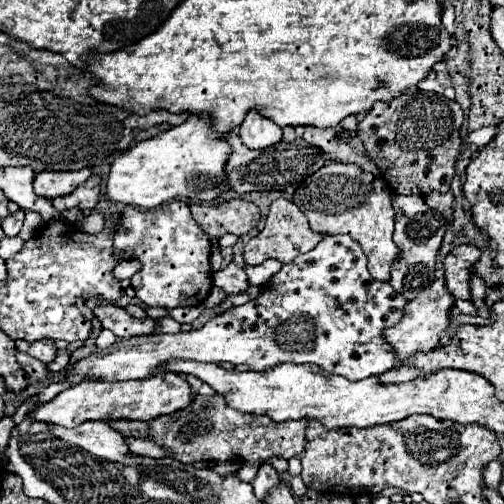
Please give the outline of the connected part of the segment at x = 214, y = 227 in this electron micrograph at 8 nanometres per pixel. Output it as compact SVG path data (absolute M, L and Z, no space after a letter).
M228 200L220 204L190 204L196 224L214 238L220 238L228 232L246 234L250 232L260 218L258 206L246 200Z

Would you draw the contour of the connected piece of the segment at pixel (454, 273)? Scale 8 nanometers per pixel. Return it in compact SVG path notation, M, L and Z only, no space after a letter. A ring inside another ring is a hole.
M458 246L444 258L444 278L446 278L446 290L454 298L470 300L470 268L476 262L476 248L474 246Z

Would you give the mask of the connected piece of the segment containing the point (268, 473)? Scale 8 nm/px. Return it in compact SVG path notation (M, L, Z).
M262 464L254 482L252 482L252 488L254 488L254 496L260 500L260 502L266 502L266 496L268 492L280 482L276 470L270 466L270 464Z

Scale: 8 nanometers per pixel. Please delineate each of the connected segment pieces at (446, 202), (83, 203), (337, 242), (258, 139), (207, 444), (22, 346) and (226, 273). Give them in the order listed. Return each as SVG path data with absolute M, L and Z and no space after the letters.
M432 192L430 196L426 196L426 204L428 204L432 210L438 210L438 212L440 212L442 216L446 216L448 220L452 220L452 202L454 202L452 192L446 192L446 194Z
M92 176L84 184L80 184L72 194L56 198L52 204L58 212L72 208L72 206L76 206L80 210L92 210L98 202L98 196L100 196L100 178Z
M326 236L316 248L296 256L292 262L284 264L266 284L260 286L258 298L234 306L224 314L214 316L198 330L178 332L178 334L162 334L162 336L132 336L130 340L120 340L106 350L98 350L88 358L82 358L74 364L72 374L66 380L78 384L86 378L100 380L130 380L130 378L146 378L164 368L170 360L196 360L196 362L230 362L242 364L252 372L264 372L284 362L294 364L316 364L328 374L338 374L348 380L362 380L364 376L382 374L402 360L394 358L390 346L382 340L384 328L396 324L402 316L402 308L406 300L388 282L376 282L368 268L366 256L358 242L350 236Z
M250 110L240 124L240 140L252 150L262 150L282 140L282 128L272 120L260 116L258 112Z
M214 394L214 396L196 396L190 406L174 412L174 414L166 414L166 416L158 416L152 422L148 422L148 440L152 440L154 444L162 446L164 450L170 452L170 456L178 462L184 464L194 464L194 462L250 462L250 460L266 460L270 456L280 456L290 460L292 456L300 456L304 452L306 446L306 418L300 420L286 420L286 422L274 422L268 416L258 416L258 414L246 414L246 412L238 412L234 408L230 408L224 400L222 394Z
M18 340L16 348L24 354L34 356L36 360L40 360L44 364L50 364L58 354L58 348L54 346L54 340L38 340L38 342L32 342L32 344L26 344L26 340Z
M230 262L228 266L214 272L214 286L224 290L226 294L238 294L248 288L248 278L240 266Z

